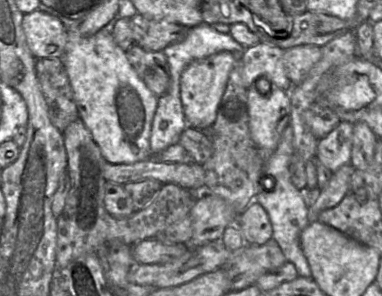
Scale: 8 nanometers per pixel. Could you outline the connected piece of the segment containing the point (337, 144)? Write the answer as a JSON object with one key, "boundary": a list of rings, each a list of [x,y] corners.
{"boundary":[[[341,120],[325,137],[318,140],[316,159],[332,172],[351,163],[353,124]]]}

